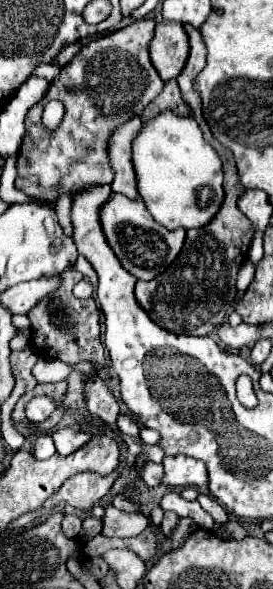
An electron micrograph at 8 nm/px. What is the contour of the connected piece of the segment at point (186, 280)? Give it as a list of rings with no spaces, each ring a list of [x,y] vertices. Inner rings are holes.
[[[183,25],[187,35],[189,35],[189,59],[181,71],[181,75],[177,77],[183,101],[189,105],[191,109],[191,117],[199,123],[205,141],[219,153],[221,161],[223,161],[223,171],[225,171],[225,201],[217,213],[217,217],[205,225],[205,229],[191,229],[187,231],[187,239],[185,245],[179,253],[179,257],[173,261],[173,265],[169,265],[169,269],[165,269],[165,273],[161,273],[161,277],[155,277],[153,281],[137,281],[135,283],[135,299],[141,305],[141,309],[145,313],[149,313],[151,321],[157,323],[161,329],[169,331],[169,333],[177,333],[177,335],[209,335],[213,333],[233,311],[233,301],[235,301],[235,279],[237,279],[237,271],[241,269],[241,265],[247,259],[247,249],[255,237],[255,225],[237,209],[237,197],[241,195],[243,187],[239,185],[239,175],[237,175],[237,167],[233,161],[233,153],[223,147],[221,143],[215,141],[215,137],[211,135],[203,115],[201,115],[201,99],[197,97],[195,89],[193,89],[193,81],[199,75],[199,71],[205,67],[205,57],[207,57],[207,49],[203,43],[203,37],[199,33],[199,29],[195,29],[193,25]]]

